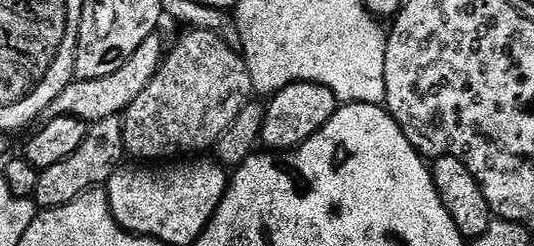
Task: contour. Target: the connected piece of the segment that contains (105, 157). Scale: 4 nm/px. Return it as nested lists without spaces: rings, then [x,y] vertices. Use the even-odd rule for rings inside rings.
[[[113,116],[107,120],[99,120],[87,131],[80,146],[76,146],[76,154],[68,154],[64,162],[56,162],[56,166],[48,166],[37,173],[38,181],[34,184],[32,199],[42,210],[64,206],[92,188],[105,186],[112,174],[118,171],[123,160],[121,119]]]

